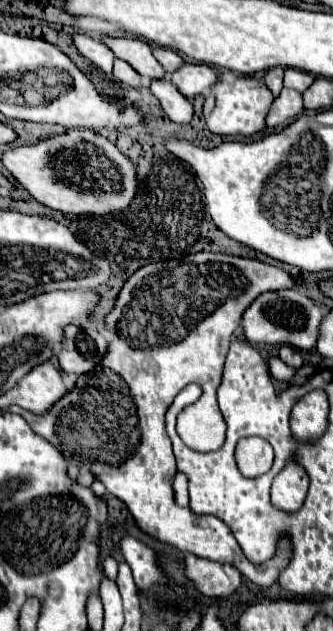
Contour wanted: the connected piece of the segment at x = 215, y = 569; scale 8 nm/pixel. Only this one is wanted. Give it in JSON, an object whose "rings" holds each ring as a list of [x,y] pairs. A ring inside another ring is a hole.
{"rings":[[[186,555],[182,565],[184,575],[192,581],[196,591],[206,597],[228,597],[242,583],[240,571],[228,563],[216,563],[202,557]]]}

